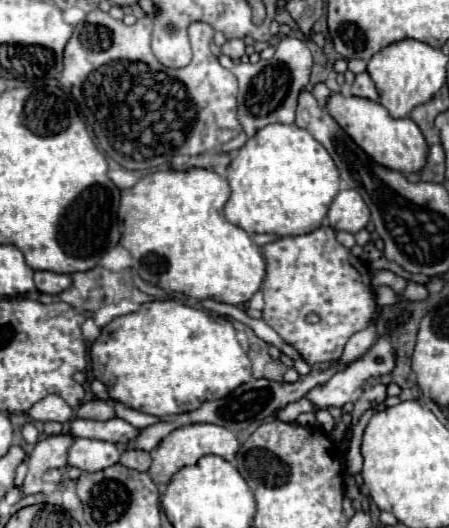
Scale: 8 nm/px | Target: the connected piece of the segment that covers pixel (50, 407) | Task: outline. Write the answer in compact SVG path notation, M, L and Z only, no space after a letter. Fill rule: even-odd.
M52 394L52 396L46 396L44 400L40 400L38 404L34 404L28 410L28 416L32 420L40 420L40 422L48 422L48 420L68 422L72 418L72 408L66 404L66 400Z

